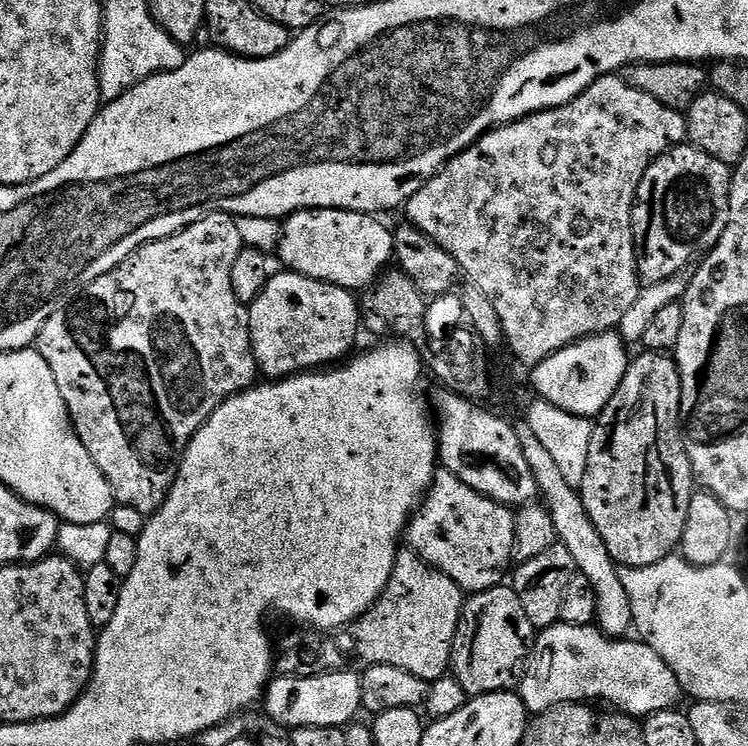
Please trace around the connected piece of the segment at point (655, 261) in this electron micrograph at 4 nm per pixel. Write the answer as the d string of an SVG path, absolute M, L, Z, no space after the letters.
M673 146L651 164L640 180L632 209L636 274L641 285L658 284L683 273L692 259L714 247L726 230L731 185L729 165L710 158L701 148Z

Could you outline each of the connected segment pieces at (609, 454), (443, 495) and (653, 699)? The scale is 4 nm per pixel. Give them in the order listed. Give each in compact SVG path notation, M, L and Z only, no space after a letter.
M647 350L641 351L641 353L641 356L638 357L637 360L635 357L635 359L629 363L626 374L618 386L618 390L610 398L608 405L600 411L598 423L592 430L592 441L589 444L588 465L586 466L584 480L578 489L583 511L586 513L588 519L590 519L592 527L595 528L599 536L602 537L614 562L623 567L635 568L644 568L657 563L664 556L669 555L681 543L687 524L689 506L691 506L691 500L694 495L692 460L688 456L688 451L684 449L682 421L680 419L680 369L677 368L675 359L673 359L671 355Z
M437 471L432 478L432 487L426 493L426 499L419 505L418 511L411 517L406 528L406 540L410 543L411 551L421 556L425 562L444 572L455 582L461 592L475 594L495 588L501 583L504 571L508 568L516 546L516 517L511 507L499 504L498 501L475 492L466 486L452 472Z
M563 622L543 629L535 637L528 667L525 668L518 689L518 695L529 713L539 714L555 704L573 702L593 702L601 696L604 700L613 700L627 715L647 718L655 712L666 712L677 707L682 697L682 687L674 670L654 649L645 642L633 638L613 638L607 636L596 626L574 626Z

